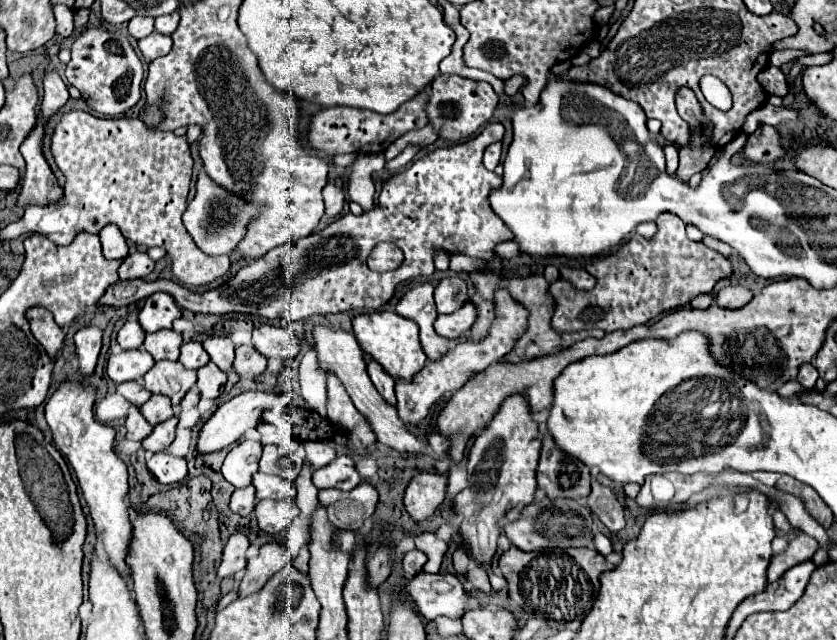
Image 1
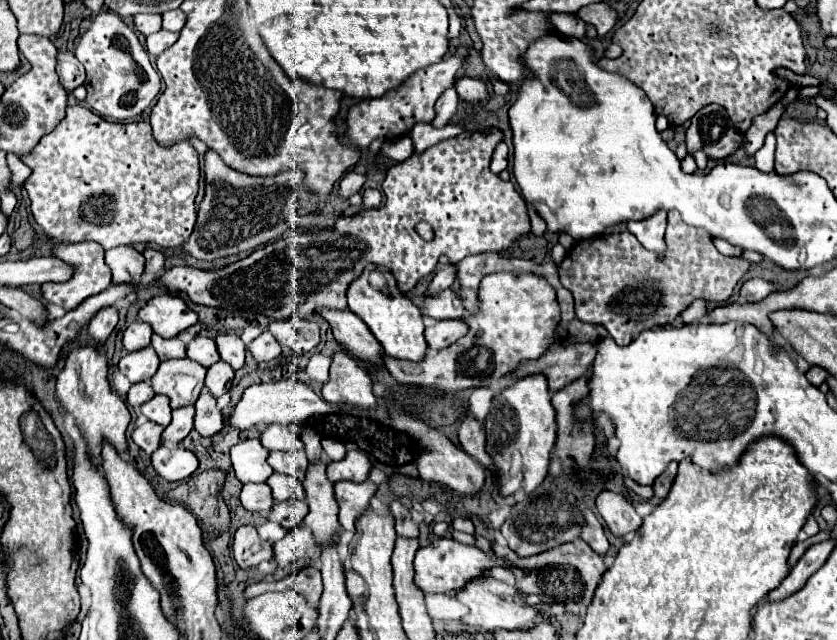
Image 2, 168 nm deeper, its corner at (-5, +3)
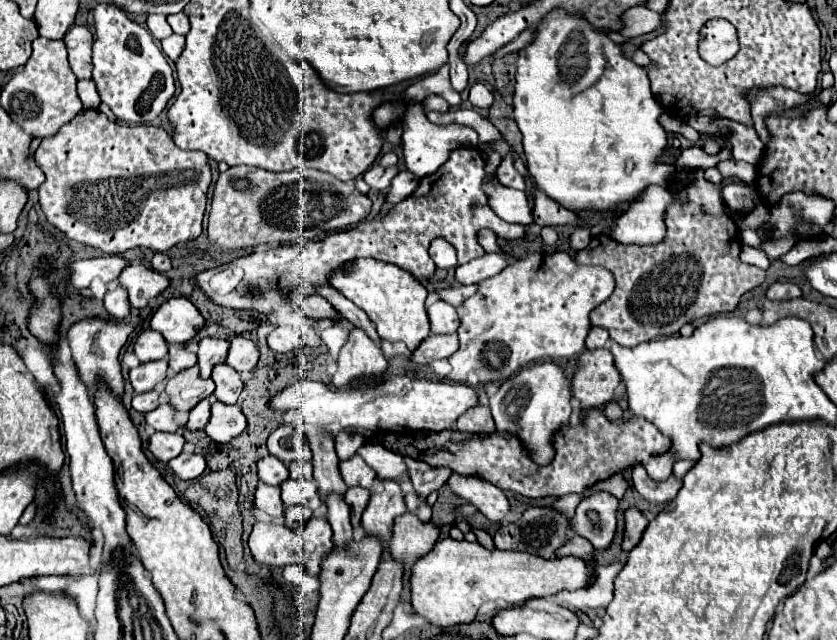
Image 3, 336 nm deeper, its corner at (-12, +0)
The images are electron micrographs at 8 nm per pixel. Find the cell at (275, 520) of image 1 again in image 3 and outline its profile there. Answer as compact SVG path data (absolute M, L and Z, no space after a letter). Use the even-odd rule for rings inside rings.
M288 507L284 511L286 517L286 527L290 527L292 531L300 531L312 517L312 511L308 507Z

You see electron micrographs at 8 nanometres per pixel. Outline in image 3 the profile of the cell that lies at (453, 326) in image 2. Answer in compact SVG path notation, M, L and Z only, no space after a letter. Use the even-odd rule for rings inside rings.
M430 335L416 351L412 351L410 361L418 365L428 365L436 359L448 359L458 349L458 335Z

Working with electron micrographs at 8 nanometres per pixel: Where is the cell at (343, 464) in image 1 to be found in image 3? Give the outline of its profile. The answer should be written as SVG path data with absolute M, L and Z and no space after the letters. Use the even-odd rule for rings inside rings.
M354 455L346 461L340 461L340 473L344 477L344 483L348 487L366 487L372 489L372 481L376 479L376 471L366 465L366 461L360 455Z

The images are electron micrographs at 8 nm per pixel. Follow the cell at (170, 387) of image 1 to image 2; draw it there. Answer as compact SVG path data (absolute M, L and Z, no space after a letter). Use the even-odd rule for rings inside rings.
M189 358L181 360L163 360L159 370L151 378L151 386L155 394L165 394L171 400L171 408L181 408L187 404L195 404L207 368L195 364Z

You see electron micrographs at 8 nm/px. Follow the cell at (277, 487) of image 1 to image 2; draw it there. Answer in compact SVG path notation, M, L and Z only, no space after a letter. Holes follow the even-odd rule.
M273 474L267 480L271 492L273 492L273 500L281 502L281 500L289 500L289 498L297 498L297 500L305 500L305 492L303 492L303 484L295 478L295 476L287 476L287 474Z

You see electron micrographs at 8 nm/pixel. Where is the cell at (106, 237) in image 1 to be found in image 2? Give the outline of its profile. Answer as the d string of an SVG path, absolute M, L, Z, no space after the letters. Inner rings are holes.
M117 246L105 252L105 262L113 272L113 284L117 282L135 282L143 274L143 254L137 252L133 246Z

